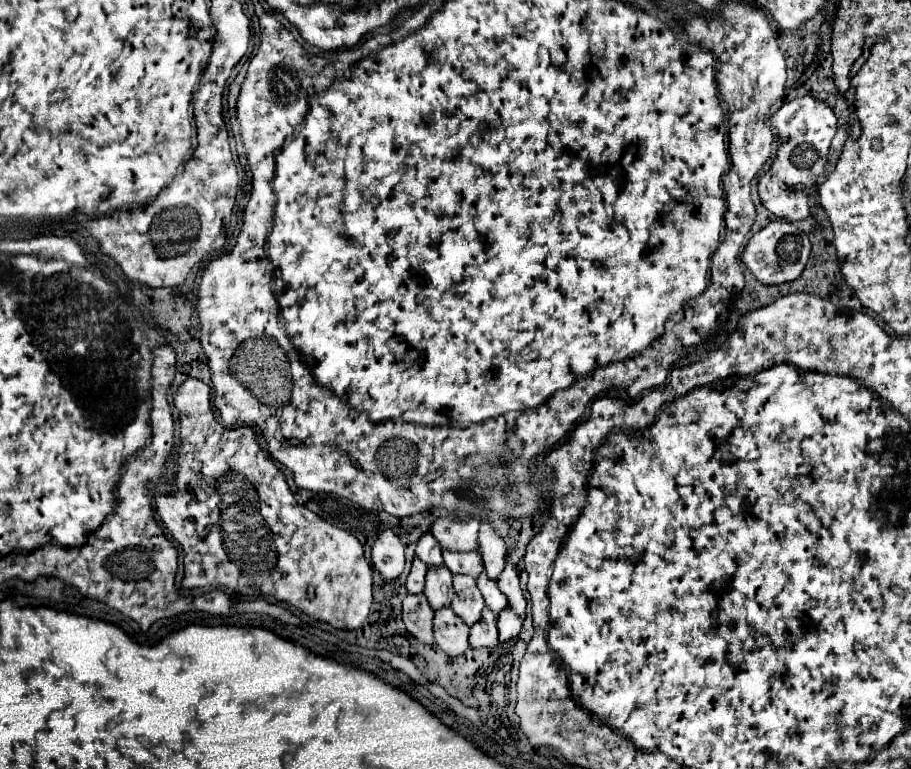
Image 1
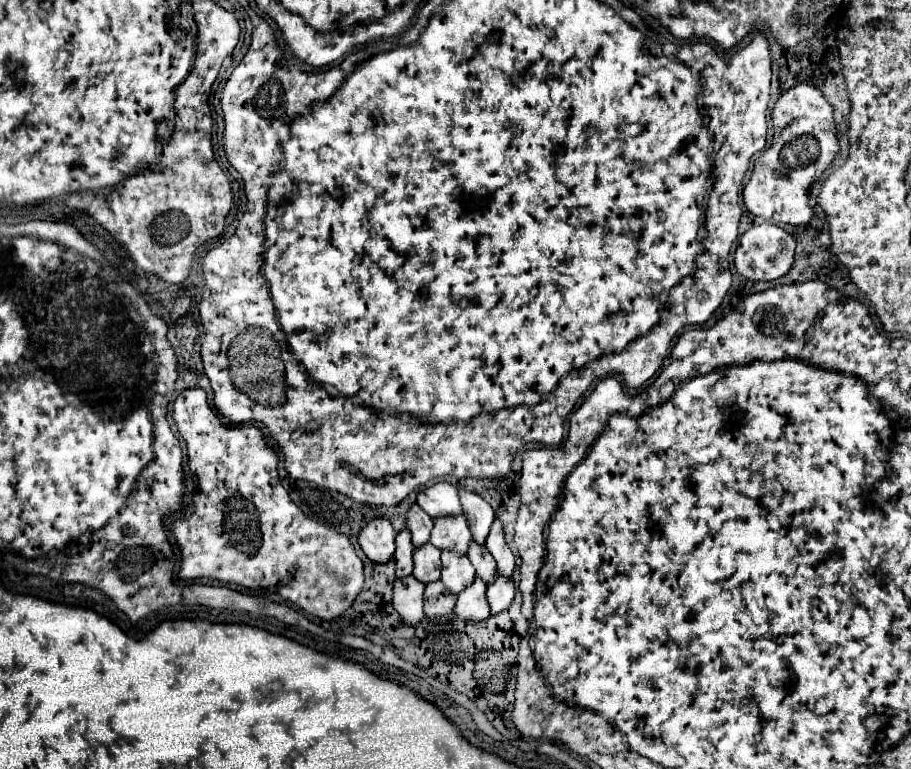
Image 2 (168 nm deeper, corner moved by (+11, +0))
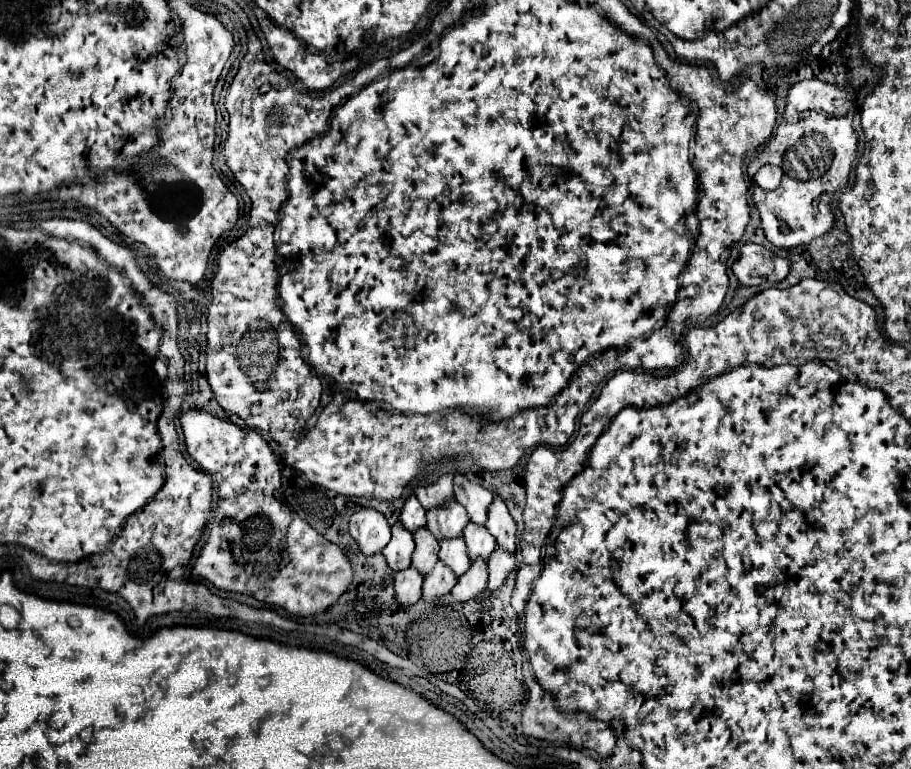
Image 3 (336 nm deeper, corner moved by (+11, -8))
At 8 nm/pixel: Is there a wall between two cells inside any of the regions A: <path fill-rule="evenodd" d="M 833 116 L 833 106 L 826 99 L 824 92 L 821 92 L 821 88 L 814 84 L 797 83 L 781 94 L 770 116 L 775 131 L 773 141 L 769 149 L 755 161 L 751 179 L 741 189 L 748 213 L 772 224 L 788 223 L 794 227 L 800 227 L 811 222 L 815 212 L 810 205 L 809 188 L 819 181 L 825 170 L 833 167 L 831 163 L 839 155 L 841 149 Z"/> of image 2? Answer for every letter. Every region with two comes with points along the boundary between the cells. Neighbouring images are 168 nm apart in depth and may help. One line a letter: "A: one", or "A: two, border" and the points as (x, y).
A: one

